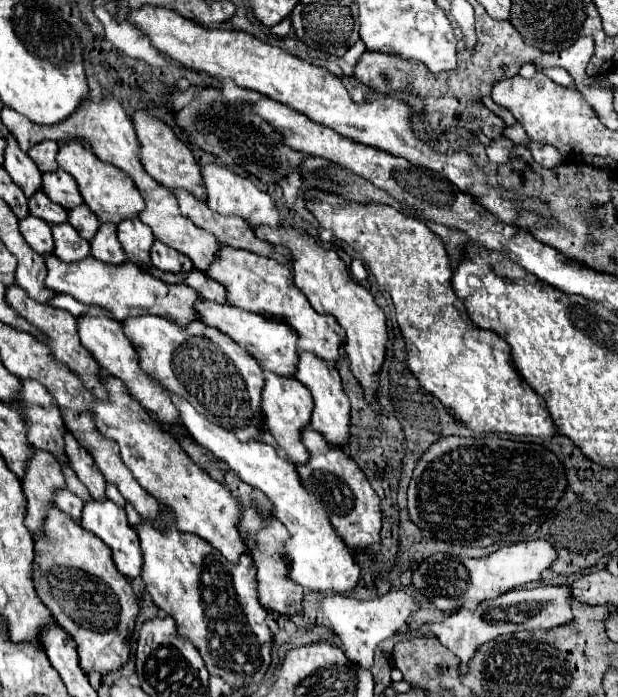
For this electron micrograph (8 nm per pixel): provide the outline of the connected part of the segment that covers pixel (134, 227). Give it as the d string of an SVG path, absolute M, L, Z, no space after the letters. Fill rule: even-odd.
M138 218L120 222L118 224L118 240L120 240L120 244L122 244L130 262L134 262L138 268L150 266L150 262L148 264L138 264L136 256L132 254L132 252L148 252L148 256L150 256L150 248L154 244L154 234L146 224L142 224Z

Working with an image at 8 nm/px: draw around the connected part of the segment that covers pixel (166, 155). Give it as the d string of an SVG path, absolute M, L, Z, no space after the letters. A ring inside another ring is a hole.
M138 110L134 114L132 122L134 122L134 128L136 128L136 136L138 136L140 144L142 144L142 148L140 148L140 160L142 160L144 168L146 168L146 172L158 184L162 184L168 190L180 190L182 188L182 190L188 190L190 194L194 194L196 198L206 200L208 194L206 194L206 188L204 188L200 166L194 160L190 148L180 138L176 138L176 134L172 132L172 128L168 128L162 120L158 120L156 116L152 116L146 110Z

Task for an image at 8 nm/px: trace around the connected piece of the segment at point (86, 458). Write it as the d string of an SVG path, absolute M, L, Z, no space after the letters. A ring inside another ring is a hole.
M66 432L64 440L66 440L66 454L70 458L70 464L72 464L72 470L76 472L76 476L90 490L92 498L96 498L96 500L106 498L106 480L104 480L102 472L98 470L98 466L94 464L92 454L88 450L84 450L72 434Z

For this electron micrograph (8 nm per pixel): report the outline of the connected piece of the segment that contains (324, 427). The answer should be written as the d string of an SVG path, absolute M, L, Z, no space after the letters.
M300 352L300 362L296 370L296 378L306 384L306 388L314 396L314 412L310 426L324 436L324 440L332 446L346 446L350 440L350 400L342 388L340 374L332 362L322 362L316 354Z

